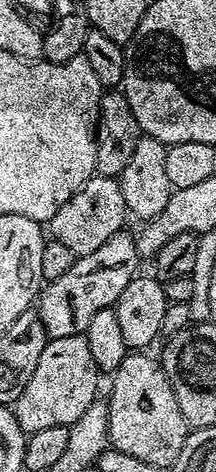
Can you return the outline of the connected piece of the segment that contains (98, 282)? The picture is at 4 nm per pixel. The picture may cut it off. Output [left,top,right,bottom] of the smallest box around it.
[37,233,141,339]

